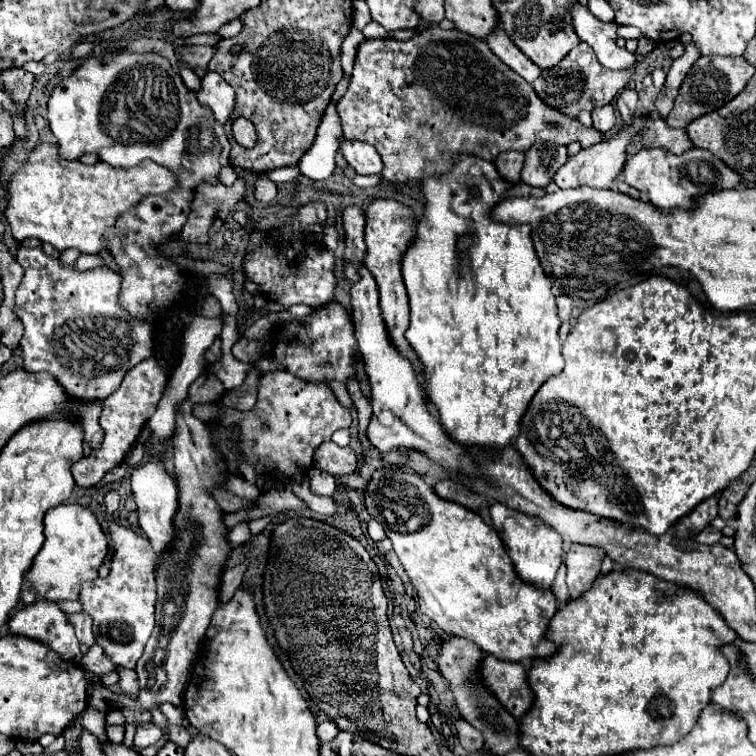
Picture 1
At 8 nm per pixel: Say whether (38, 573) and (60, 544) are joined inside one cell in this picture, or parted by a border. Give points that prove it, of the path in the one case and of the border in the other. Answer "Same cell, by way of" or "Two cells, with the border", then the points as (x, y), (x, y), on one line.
Same cell, by way of (41, 568)

